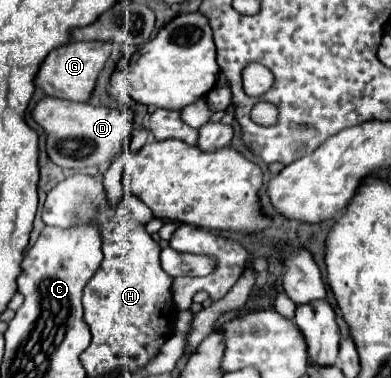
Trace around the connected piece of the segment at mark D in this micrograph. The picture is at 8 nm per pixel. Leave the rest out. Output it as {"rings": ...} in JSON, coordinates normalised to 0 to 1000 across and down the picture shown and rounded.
{"rings":[[[115,254],[100,265],[79,296],[84,317],[120,349],[120,413],[156,444],[223,444],[223,439],[248,439],[269,423],[284,423],[309,392],[320,365],[330,370],[340,323],[330,323],[299,286],[269,286],[269,280],[233,280],[228,270],[182,270],[182,265],[156,265],[156,259],[125,259]]]}

